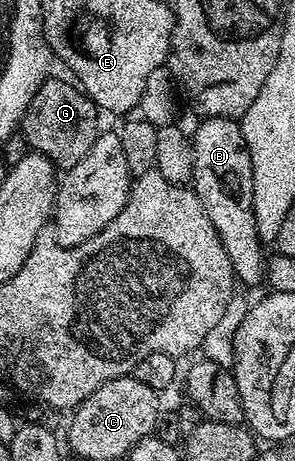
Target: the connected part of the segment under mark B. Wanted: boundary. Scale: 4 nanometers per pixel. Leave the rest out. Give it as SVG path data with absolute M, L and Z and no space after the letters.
M209 116L200 119L195 132L191 136L191 149L193 150L193 174L189 181L190 187L202 202L207 211L209 222L217 230L221 242L225 246L227 263L230 271L234 272L235 279L240 285L255 284L262 281L265 276L264 245L257 234L257 222L253 215L253 166L247 143L243 137L243 130L238 119L230 116Z

